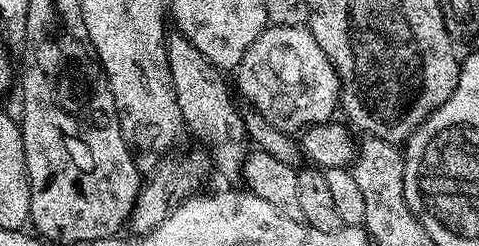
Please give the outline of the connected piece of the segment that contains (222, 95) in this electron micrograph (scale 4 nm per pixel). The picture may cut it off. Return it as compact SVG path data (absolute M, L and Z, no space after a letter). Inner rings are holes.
M174 34L166 41L168 54L168 70L172 70L172 86L176 90L176 102L182 111L182 122L205 140L205 147L212 153L212 164L222 176L230 180L238 180L248 155L248 137L242 121L240 108L230 98L230 90L226 86L223 73L188 38Z

